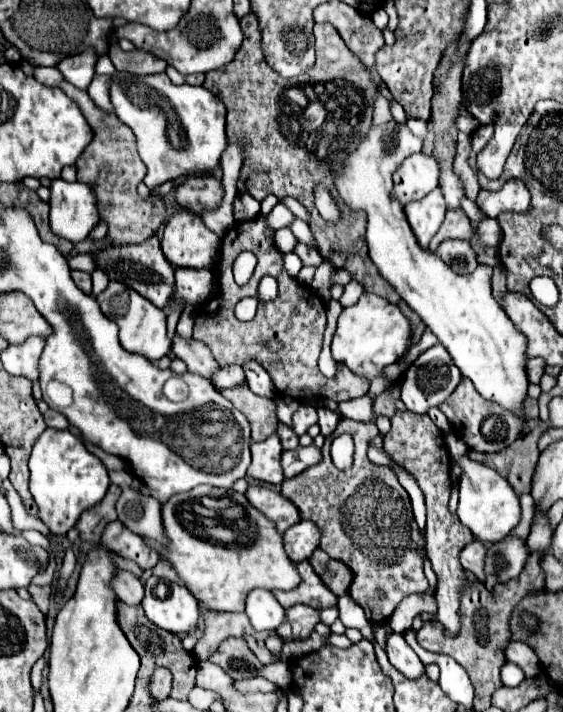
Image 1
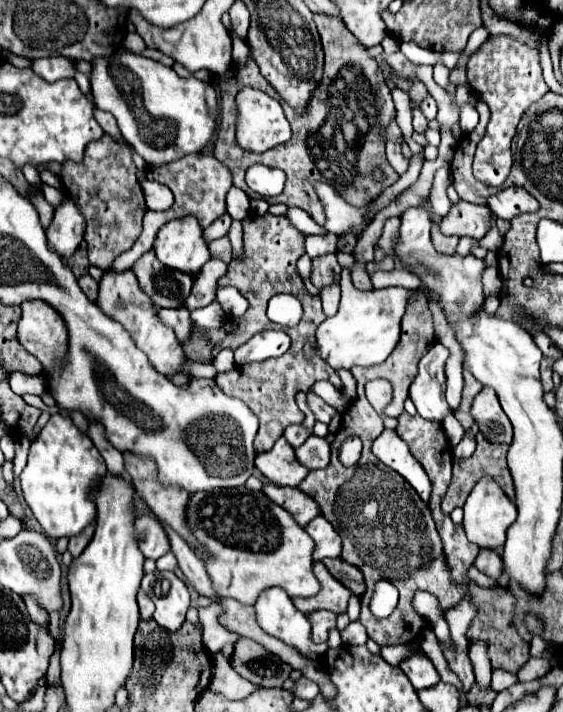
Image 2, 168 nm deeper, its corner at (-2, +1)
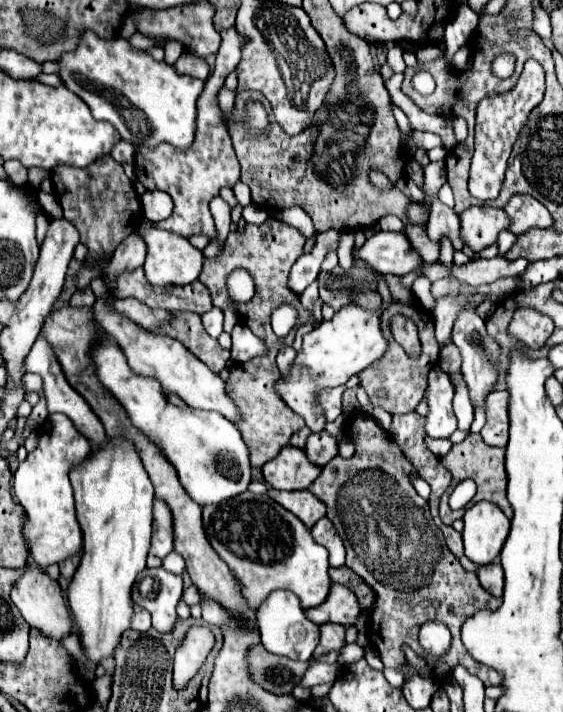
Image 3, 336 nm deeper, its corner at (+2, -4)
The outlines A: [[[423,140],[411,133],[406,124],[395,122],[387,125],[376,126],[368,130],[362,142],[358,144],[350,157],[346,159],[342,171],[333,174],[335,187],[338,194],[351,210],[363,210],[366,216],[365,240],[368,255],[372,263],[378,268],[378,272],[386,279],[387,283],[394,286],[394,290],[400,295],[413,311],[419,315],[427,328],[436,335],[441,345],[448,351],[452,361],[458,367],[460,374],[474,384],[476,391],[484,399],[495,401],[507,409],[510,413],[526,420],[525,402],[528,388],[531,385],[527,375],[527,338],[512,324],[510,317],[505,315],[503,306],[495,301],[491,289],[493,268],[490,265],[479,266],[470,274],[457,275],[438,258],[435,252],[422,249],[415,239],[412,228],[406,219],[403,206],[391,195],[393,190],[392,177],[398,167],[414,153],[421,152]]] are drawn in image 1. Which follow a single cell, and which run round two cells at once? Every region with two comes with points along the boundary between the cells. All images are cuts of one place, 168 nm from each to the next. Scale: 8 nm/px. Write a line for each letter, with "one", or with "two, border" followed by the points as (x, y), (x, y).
A: one

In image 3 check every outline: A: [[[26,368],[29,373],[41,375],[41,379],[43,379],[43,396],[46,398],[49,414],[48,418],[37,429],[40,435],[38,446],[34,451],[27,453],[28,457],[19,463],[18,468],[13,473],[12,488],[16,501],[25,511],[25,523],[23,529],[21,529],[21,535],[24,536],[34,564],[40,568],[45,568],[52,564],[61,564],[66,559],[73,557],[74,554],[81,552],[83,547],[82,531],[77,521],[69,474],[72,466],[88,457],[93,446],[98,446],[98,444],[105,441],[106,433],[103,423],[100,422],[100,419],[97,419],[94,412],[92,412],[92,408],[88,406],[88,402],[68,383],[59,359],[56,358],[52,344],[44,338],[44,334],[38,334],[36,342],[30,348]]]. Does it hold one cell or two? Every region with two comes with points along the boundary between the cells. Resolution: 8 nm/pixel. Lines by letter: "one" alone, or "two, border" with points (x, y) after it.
A: two, border (49, 414), (51, 412), (62, 412), (65, 414), (92, 446)

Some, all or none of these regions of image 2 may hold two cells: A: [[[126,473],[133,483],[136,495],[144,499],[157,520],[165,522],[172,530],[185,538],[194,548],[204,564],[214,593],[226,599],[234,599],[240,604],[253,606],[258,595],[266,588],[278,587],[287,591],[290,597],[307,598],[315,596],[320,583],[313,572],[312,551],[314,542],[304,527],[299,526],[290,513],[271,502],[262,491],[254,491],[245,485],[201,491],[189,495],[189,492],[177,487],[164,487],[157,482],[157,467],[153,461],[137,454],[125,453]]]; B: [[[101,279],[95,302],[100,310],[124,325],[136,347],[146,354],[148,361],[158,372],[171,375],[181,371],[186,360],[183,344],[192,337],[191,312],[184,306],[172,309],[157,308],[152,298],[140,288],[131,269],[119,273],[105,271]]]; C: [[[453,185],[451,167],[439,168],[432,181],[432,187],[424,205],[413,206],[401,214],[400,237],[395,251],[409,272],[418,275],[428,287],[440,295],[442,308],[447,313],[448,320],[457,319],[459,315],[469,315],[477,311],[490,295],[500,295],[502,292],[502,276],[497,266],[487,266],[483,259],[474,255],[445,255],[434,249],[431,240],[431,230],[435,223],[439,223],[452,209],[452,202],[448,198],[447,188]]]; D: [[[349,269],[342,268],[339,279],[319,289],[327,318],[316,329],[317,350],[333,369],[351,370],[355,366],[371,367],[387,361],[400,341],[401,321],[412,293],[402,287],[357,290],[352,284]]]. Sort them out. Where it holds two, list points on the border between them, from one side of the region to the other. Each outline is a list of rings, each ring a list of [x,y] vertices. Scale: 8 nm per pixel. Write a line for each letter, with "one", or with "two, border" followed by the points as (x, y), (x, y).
A: two, border (189, 495), (184, 505), (184, 523), (197, 545), (194, 548)
B: two, border (158, 308), (158, 316), (174, 332), (177, 341), (182, 345)
C: two, border (487, 267), (480, 277), (482, 292), (485, 296)
D: two, border (339, 278), (340, 298), (338, 306), (335, 314), (327, 317)

